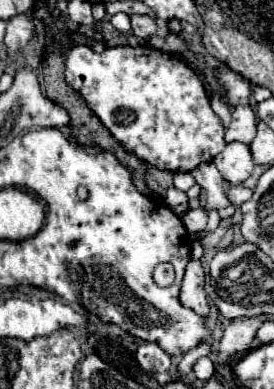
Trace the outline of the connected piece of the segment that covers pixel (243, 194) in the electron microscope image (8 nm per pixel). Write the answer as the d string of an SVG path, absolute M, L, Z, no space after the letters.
M235 185L235 187L231 187L231 189L227 191L227 199L229 199L233 205L241 205L241 203L249 201L251 195L253 195L253 191L247 189L247 187L243 187L243 185Z

